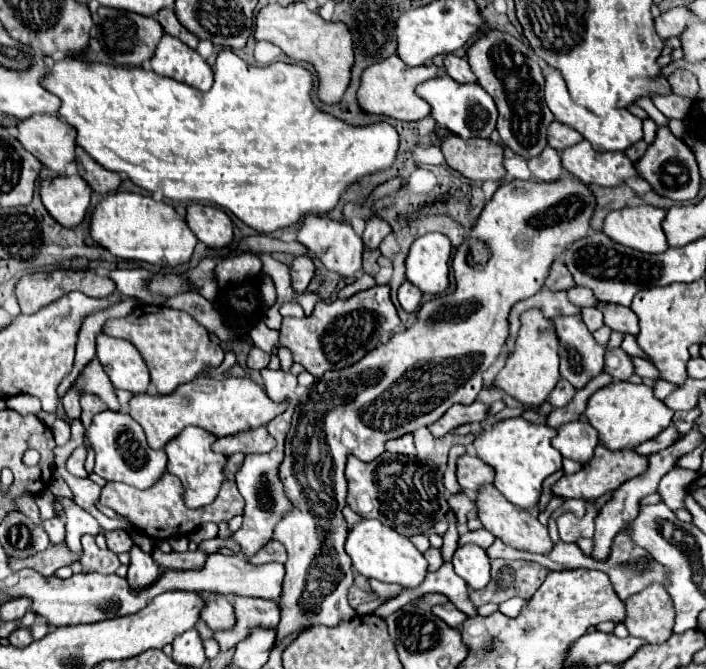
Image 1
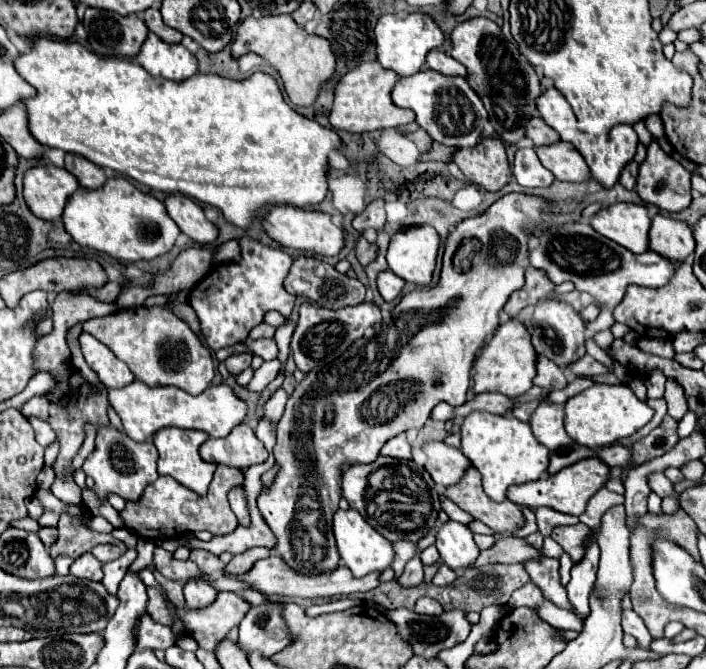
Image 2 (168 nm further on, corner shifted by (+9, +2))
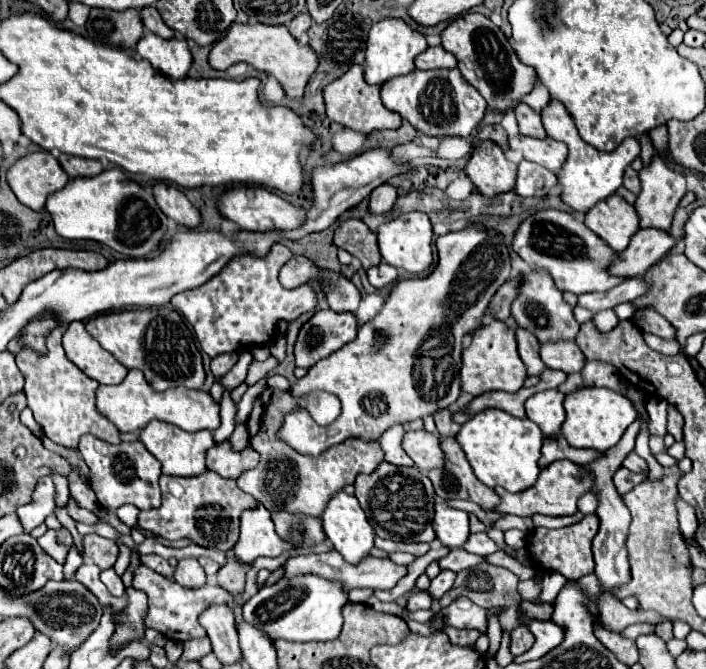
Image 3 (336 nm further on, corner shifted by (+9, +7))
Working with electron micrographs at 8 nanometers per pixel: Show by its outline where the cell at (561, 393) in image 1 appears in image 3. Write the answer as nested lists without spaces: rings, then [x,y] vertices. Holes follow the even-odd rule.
[[[516,329],[516,339],[518,339],[518,353],[528,369],[528,375],[540,375],[546,369],[544,361],[540,361],[540,343],[526,329]]]

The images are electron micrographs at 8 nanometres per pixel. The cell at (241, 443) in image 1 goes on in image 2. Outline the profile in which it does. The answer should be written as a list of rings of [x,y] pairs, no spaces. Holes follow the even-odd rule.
[[[238,424],[226,438],[208,438],[200,446],[200,456],[204,462],[224,464],[240,470],[268,460],[266,448],[246,424]]]

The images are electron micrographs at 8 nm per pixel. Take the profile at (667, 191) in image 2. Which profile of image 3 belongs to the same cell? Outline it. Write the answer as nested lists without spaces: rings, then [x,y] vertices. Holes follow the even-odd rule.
[[[654,155],[650,165],[640,171],[642,191],[634,203],[640,213],[640,227],[670,229],[672,217],[686,195],[686,177],[668,169],[664,161]]]

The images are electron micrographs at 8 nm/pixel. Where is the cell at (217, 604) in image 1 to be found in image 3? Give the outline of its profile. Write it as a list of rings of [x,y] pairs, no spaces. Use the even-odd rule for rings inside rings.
[[[180,559],[174,571],[174,579],[186,589],[198,589],[206,585],[206,573],[196,559]]]

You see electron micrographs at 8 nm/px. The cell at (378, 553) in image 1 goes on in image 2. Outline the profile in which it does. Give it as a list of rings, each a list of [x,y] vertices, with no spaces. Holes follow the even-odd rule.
[[[348,508],[348,510],[336,510],[334,520],[332,520],[332,530],[336,536],[336,548],[342,558],[342,562],[352,570],[354,576],[366,576],[374,570],[386,570],[392,564],[394,550],[392,542],[388,542],[382,534],[378,534],[362,516],[358,510]]]

